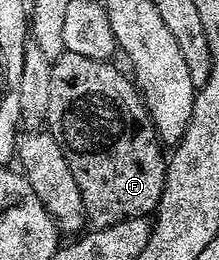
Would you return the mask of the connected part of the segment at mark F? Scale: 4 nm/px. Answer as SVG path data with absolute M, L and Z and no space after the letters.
M66 52L53 59L44 121L56 144L60 144L60 152L64 152L68 168L72 168L72 176L76 176L76 188L80 188L80 196L84 200L86 221L94 228L153 215L166 183L168 158L150 122L150 114L142 103L142 95L133 81L125 73L122 75L114 64L110 60L101 62L88 56L76 56L76 52Z

